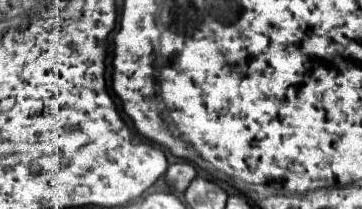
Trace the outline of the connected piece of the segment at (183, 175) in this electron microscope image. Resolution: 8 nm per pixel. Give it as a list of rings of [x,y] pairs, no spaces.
[[[174,163],[166,171],[166,181],[178,191],[186,191],[186,187],[194,177],[196,177],[196,167],[192,163]]]

